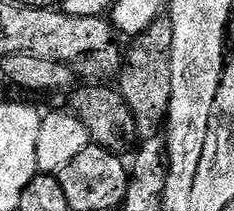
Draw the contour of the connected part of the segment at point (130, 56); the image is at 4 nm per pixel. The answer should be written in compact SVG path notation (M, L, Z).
M161 16L150 28L131 39L132 47L127 47L126 57L118 75L120 95L130 104L130 112L134 112L136 133L141 139L148 139L161 129L168 117L170 108L170 48L174 40L171 17Z

